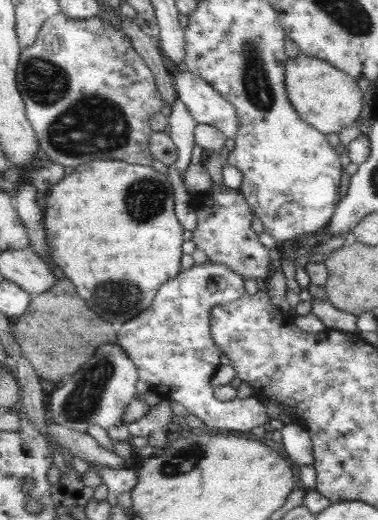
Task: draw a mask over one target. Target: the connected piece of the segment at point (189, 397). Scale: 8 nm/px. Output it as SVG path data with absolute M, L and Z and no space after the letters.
M206 262L199 266L193 265L171 281L161 285L153 304L139 317L118 325L117 332L120 340L118 343L136 363L140 380L149 385L150 390L156 392L164 402L173 401L182 404L189 411L190 418L196 416L203 422L203 430L211 428L211 430L227 430L235 434L243 434L251 432L253 428L265 426L270 420L268 408L260 402L259 398L247 397L235 401L221 401L216 397L214 387L211 386L211 378L221 366L224 353L213 339L212 308L239 300L245 294L245 278L242 274L220 263Z

